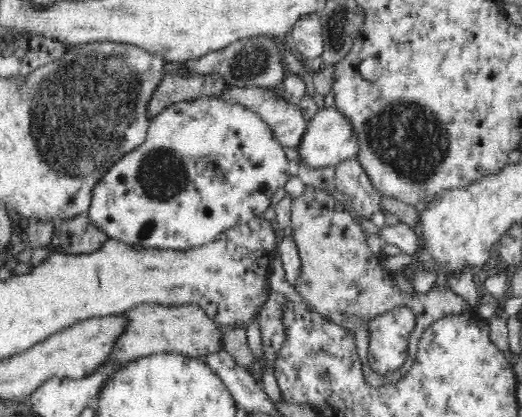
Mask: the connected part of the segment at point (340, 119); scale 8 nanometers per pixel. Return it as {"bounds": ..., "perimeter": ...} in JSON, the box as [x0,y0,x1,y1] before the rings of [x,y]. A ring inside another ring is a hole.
{"bounds":[298,107,360,169],"perimeter":[[[337,107],[324,108],[318,111],[308,123],[308,129],[302,137],[302,145],[298,147],[298,154],[302,156],[302,163],[314,169],[336,166],[346,158],[357,157],[360,151],[358,132],[350,118]]]}

